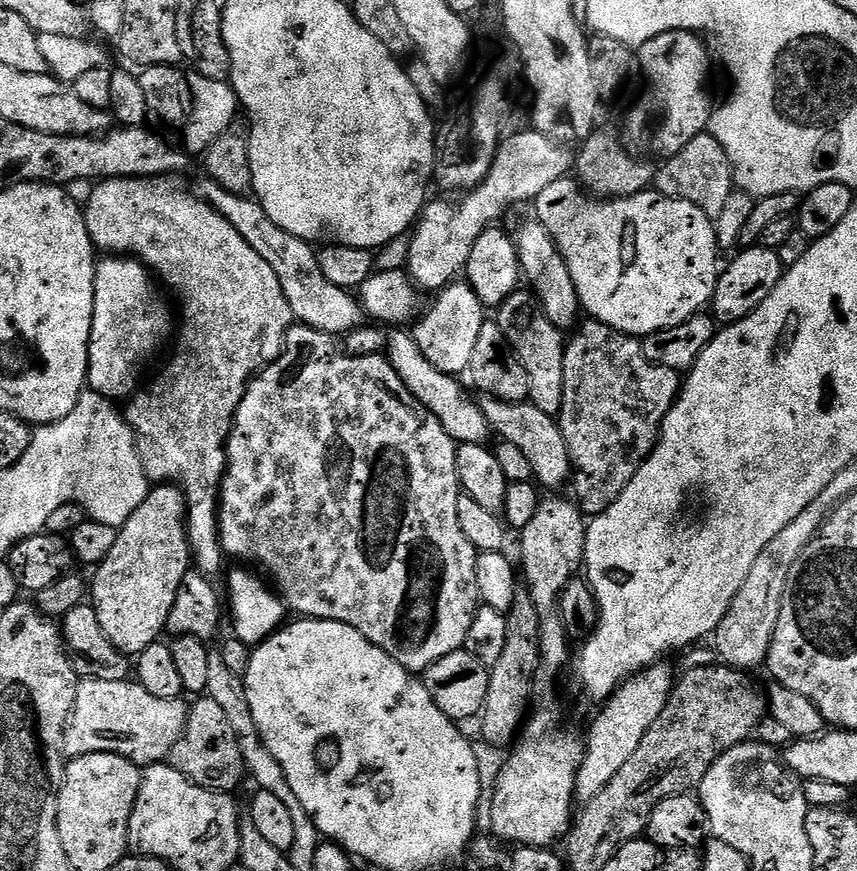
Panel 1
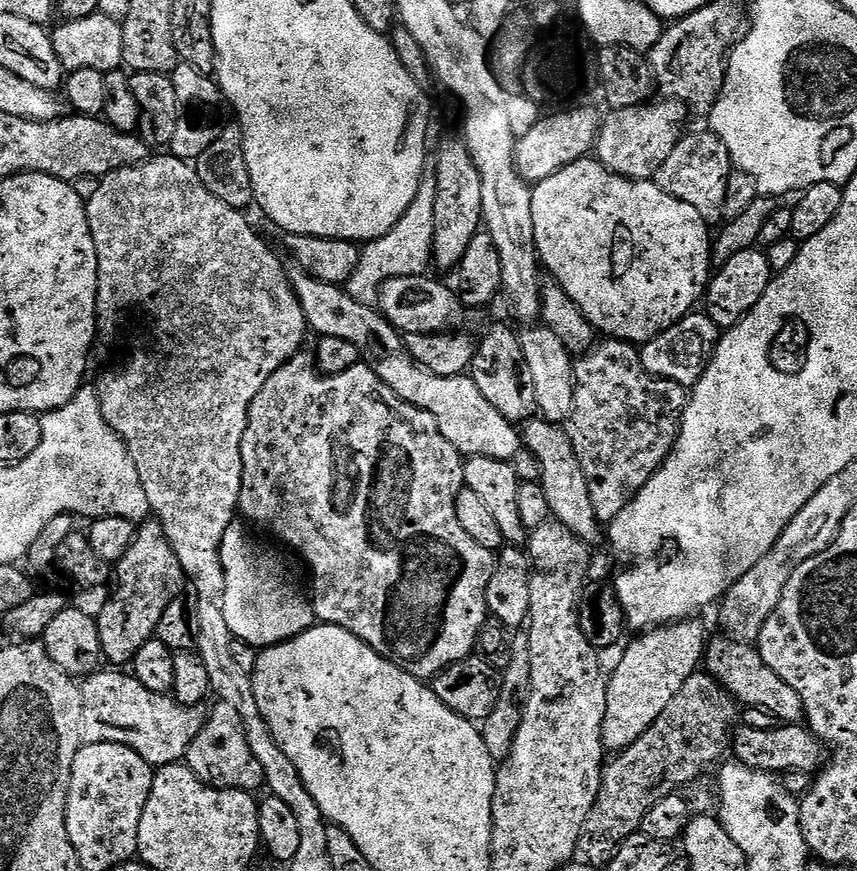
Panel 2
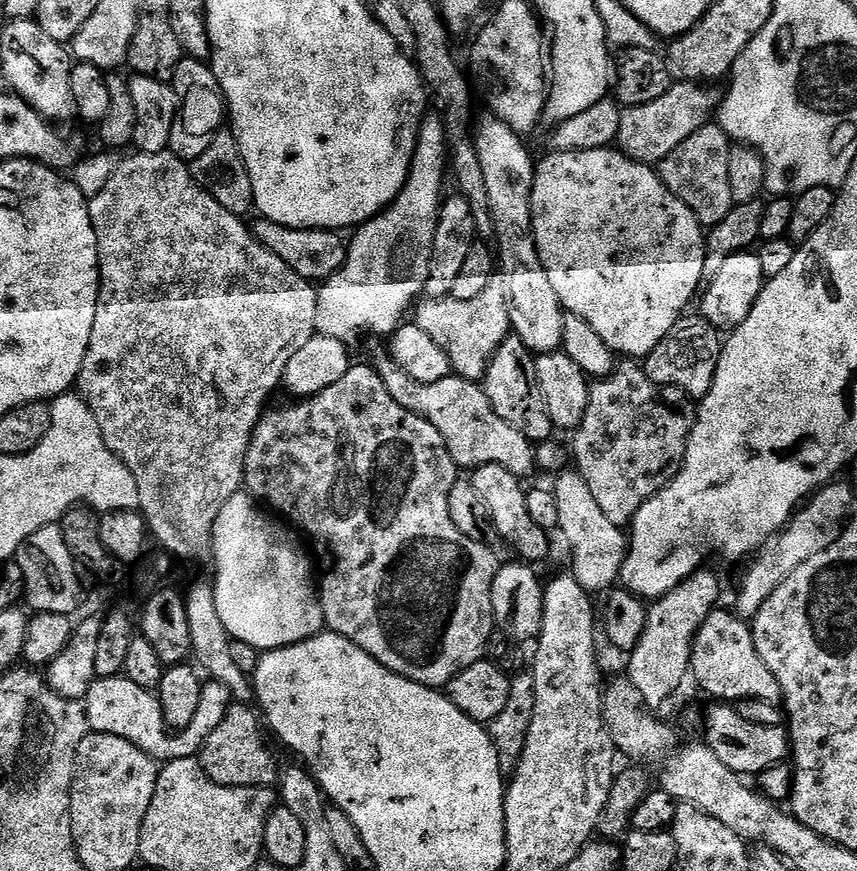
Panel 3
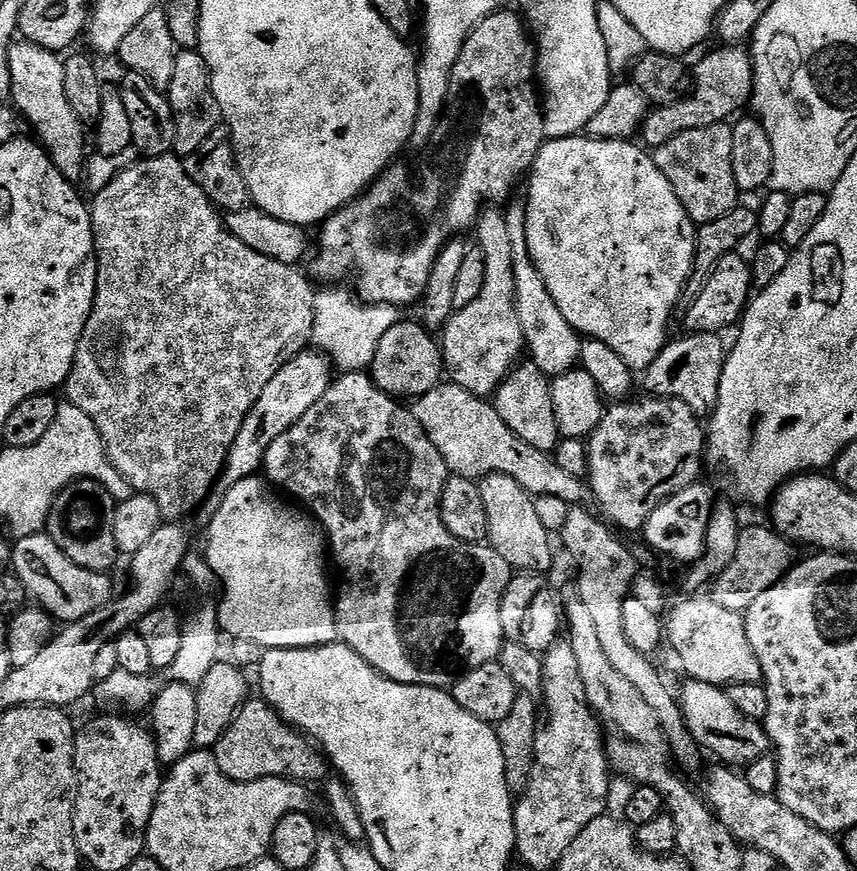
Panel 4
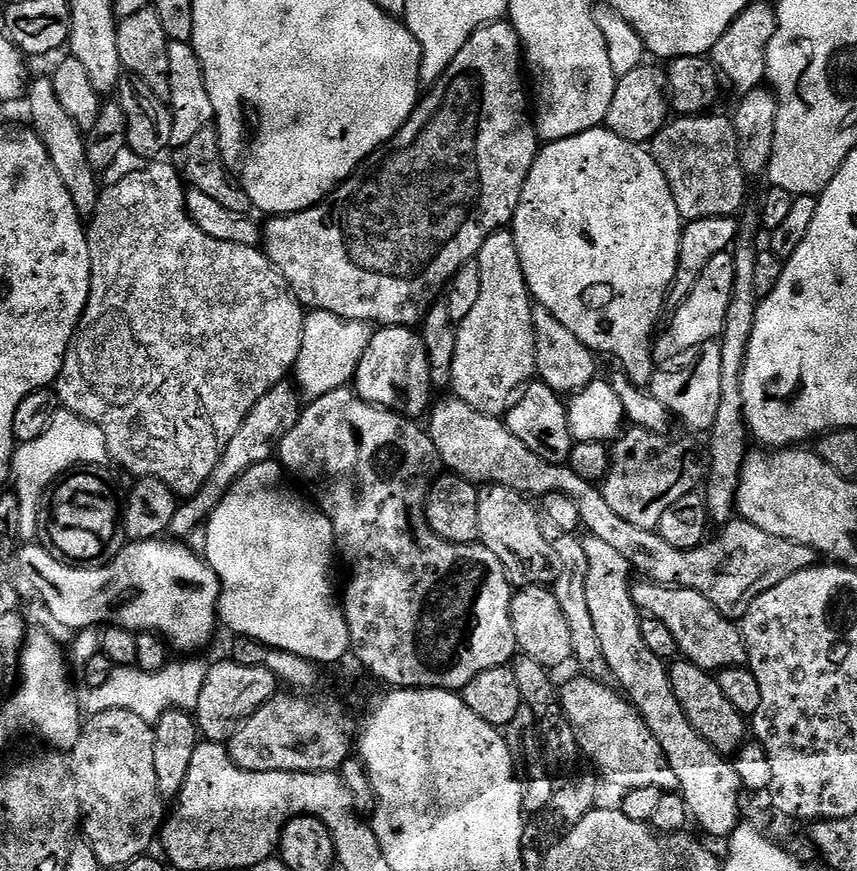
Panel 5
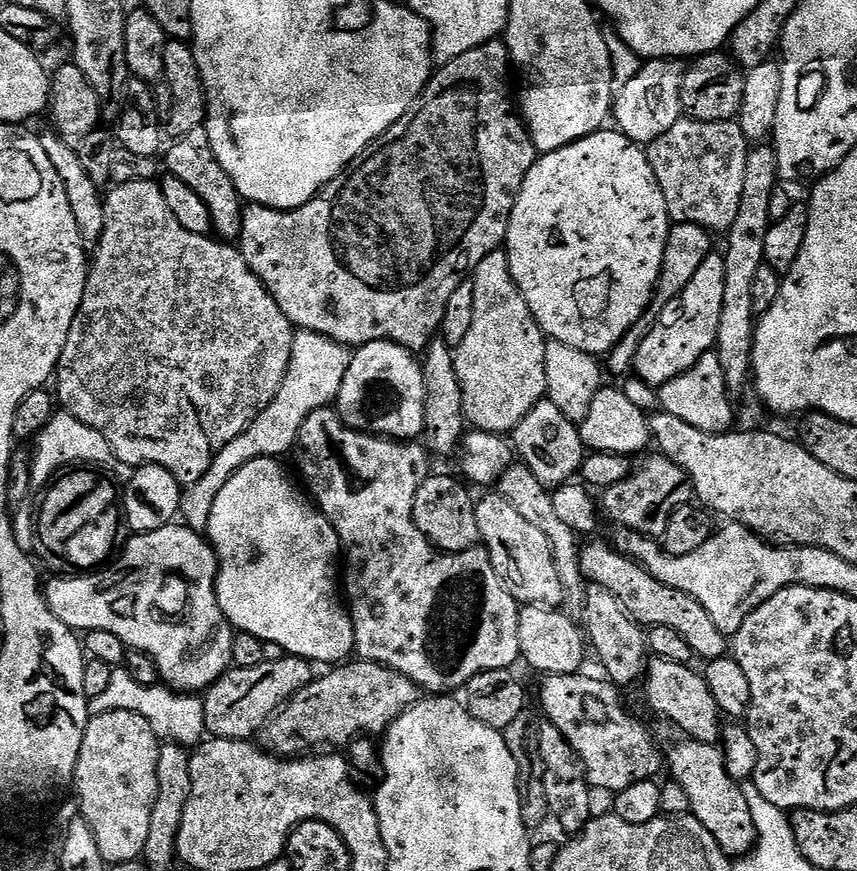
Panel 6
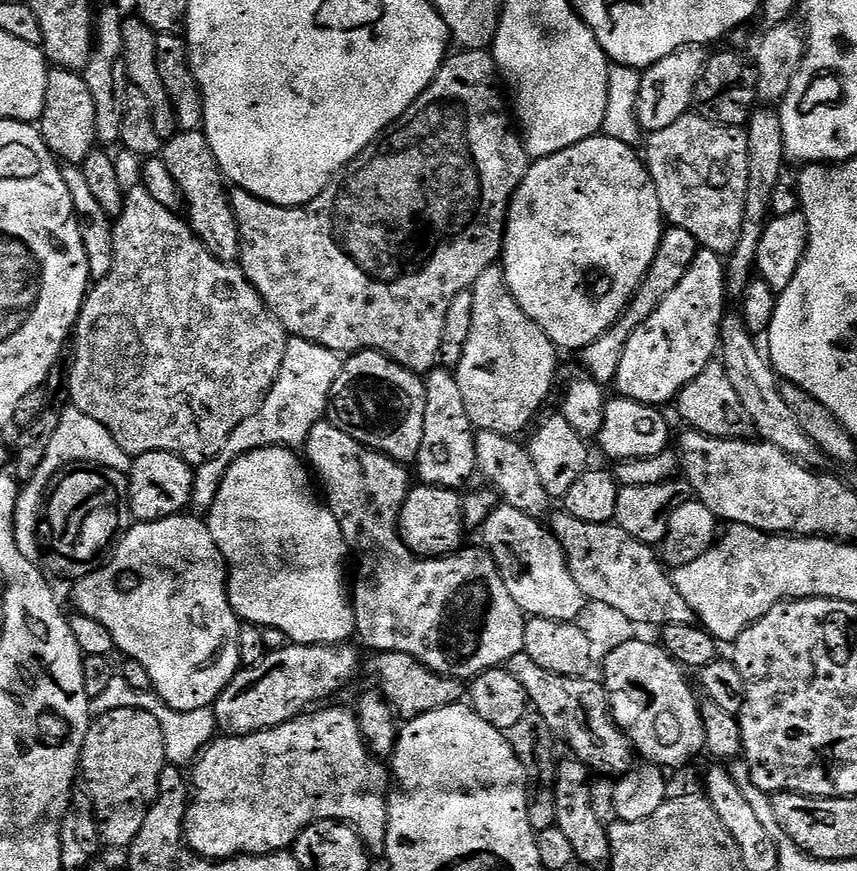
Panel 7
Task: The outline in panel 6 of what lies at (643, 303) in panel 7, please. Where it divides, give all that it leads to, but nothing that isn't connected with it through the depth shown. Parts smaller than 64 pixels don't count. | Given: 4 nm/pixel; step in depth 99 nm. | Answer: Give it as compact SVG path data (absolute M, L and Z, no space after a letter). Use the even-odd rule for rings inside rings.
M672 224L669 227L666 250L664 251L664 265L660 271L660 280L656 283L656 292L652 296L652 304L645 310L644 317L612 349L607 357L607 360L609 359L608 364L606 360L607 371L609 368L616 376L624 376L627 372L631 373L633 371L636 355L638 354L638 346L642 342L642 338L646 338L648 331L657 324L658 317L663 313L666 305L674 302L674 298L678 298L678 294L682 294L682 290L686 290L686 285L690 282L690 278L694 278L694 273L698 271L698 266L702 266L702 262L706 262L706 258L714 251L712 240L714 240L713 233L702 226Z

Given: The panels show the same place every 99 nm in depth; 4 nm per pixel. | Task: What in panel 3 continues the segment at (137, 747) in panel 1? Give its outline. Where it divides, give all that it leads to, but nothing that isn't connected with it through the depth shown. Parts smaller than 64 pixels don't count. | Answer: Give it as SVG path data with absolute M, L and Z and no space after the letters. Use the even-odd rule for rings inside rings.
M102 676L93 680L90 690L82 701L84 712L88 716L91 731L114 734L118 738L126 738L126 742L134 742L138 750L142 750L157 762L167 762L178 758L196 758L204 747L204 740L214 730L218 730L218 722L228 713L230 697L228 688L216 680L208 680L202 690L202 698L198 702L198 714L190 718L190 726L179 729L165 742L164 748L156 748L156 720L158 724L158 700L149 689L134 686L128 677Z

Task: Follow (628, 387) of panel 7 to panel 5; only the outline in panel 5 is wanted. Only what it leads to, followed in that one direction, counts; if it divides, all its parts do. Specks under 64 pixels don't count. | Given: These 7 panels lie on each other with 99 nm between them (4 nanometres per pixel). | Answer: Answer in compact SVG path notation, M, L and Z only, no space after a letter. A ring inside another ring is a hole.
M726 251L706 262L706 270L702 270L702 274L698 274L698 282L694 282L694 290L690 290L682 306L678 306L671 313L672 325L655 337L652 359L657 365L663 366L668 360L678 358L678 354L694 350L694 346L702 346L711 340L719 341L726 326L726 310L730 306L730 294L734 292L735 261L735 255L731 251Z

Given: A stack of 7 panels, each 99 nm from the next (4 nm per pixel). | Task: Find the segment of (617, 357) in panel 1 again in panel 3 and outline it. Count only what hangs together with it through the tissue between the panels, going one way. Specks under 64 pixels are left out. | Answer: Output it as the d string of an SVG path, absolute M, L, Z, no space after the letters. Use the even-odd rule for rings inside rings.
M632 358L619 361L618 367L604 379L595 381L588 389L588 405L582 422L574 429L570 443L575 471L590 488L598 510L621 526L631 525L638 510L654 494L667 486L684 467L688 439L694 423L694 408L689 397L677 388L666 388L650 382L650 378Z

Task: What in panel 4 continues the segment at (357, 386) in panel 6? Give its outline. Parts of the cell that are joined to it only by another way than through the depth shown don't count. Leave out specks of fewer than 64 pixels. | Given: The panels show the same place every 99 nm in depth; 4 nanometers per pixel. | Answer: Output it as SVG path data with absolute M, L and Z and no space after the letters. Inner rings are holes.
M401 319L400 323L386 330L372 359L370 375L373 382L393 398L415 398L430 394L430 390L438 387L445 375L442 348L437 337L435 340L432 337L435 335L423 323L413 320Z

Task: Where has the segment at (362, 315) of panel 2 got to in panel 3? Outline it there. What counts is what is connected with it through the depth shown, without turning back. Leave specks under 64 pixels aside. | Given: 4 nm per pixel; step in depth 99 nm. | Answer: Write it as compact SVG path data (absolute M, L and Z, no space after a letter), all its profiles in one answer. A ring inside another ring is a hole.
M383 355L374 361L374 367L390 398L394 398L398 406L416 412L423 420L430 421L434 430L438 430L438 434L444 439L444 445L452 455L457 469L475 470L487 464L497 464L521 478L527 478L531 472L537 471L533 441L518 434L514 426L506 426L506 422L502 422L502 418L494 414L483 387L477 381L464 380L453 374L442 378L442 382L416 384L392 361L391 355Z

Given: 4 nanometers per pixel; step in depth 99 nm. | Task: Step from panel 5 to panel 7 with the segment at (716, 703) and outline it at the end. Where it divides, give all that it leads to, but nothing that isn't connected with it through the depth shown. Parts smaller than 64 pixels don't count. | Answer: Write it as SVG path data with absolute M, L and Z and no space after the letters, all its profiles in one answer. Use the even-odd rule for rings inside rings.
M648 638L628 641L613 650L602 665L602 683L608 691L612 720L624 731L635 755L641 761L675 770L689 763L691 752L699 753L704 747L700 700L684 677L685 669L659 643L651 642Z

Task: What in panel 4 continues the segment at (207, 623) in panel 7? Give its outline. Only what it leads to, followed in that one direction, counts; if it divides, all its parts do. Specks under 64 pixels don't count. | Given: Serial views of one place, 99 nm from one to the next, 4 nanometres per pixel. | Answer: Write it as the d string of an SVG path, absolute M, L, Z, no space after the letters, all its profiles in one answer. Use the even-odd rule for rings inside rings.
M43 531L21 536L12 549L11 571L22 582L25 593L56 622L71 622L86 618L113 599L112 584L107 575L91 572L66 558L62 550Z

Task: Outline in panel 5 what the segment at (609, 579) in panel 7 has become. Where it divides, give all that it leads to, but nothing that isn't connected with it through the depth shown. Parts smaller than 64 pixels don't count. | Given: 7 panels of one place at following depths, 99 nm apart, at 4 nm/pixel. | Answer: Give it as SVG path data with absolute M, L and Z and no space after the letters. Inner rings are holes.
M651 582L636 583L631 585L634 606L645 617L662 622L662 626L670 630L679 655L687 663L701 668L703 672L715 674L723 668L739 668L747 661L744 635L740 633L739 623L723 616L705 596L698 594L698 590L663 588Z

